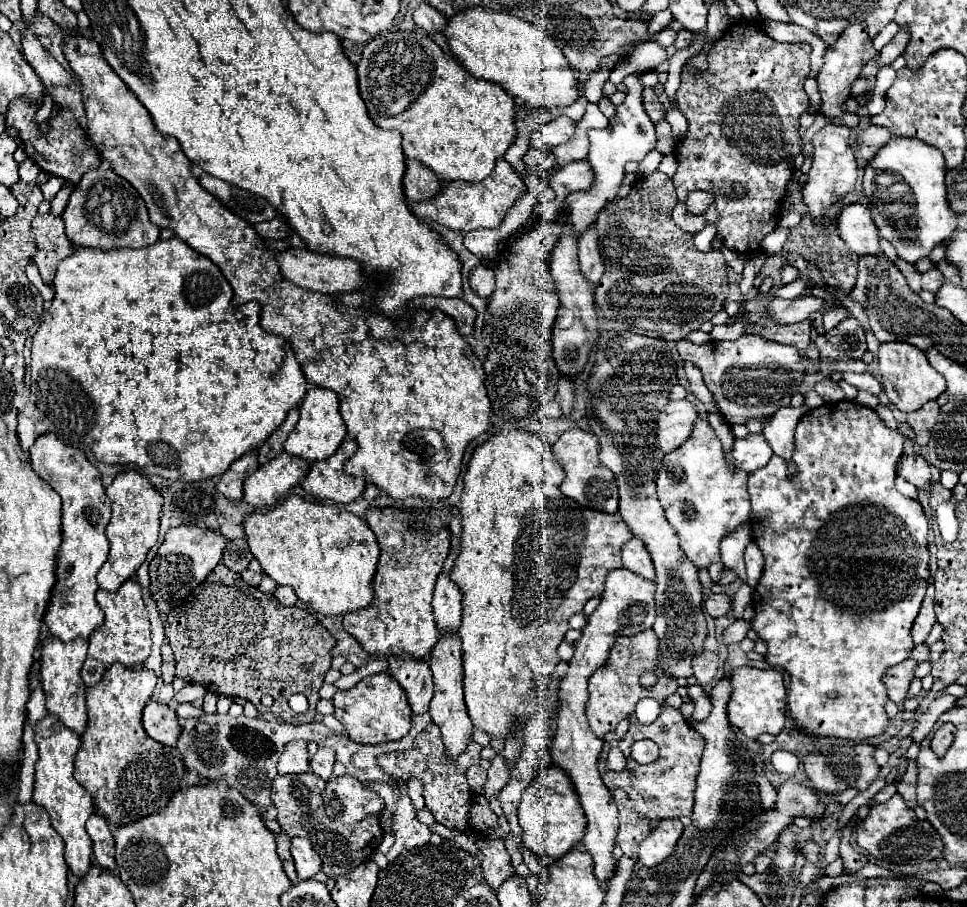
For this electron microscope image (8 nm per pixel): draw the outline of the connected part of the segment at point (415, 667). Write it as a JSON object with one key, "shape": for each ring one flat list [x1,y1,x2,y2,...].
{"shape":[[388,658,388,672,404,686,414,714,428,712,434,696,434,682,428,662,412,658]]}

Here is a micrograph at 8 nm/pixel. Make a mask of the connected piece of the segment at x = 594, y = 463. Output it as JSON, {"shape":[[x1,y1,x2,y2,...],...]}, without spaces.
{"shape":[[580,428,566,430,564,434,558,436,558,440,552,444,552,452,560,460,564,472,566,472,566,478,560,484,560,490,564,496,580,502,586,508,594,508,600,512,616,512,618,510,616,478,606,466,600,464,598,450,600,450,598,438,590,432,580,430]]}

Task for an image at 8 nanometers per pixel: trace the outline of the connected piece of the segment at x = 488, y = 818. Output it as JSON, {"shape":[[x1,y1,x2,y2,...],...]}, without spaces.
{"shape":[[486,800,484,804,476,802,476,804,472,806,472,810,470,810,470,826,472,826,474,830,492,828,492,826,496,826,496,822,498,822,498,816,490,810,488,800]]}

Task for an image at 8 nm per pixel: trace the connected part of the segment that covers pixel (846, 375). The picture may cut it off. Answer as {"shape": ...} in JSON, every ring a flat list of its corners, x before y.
{"shape":[[842,372,842,378,844,378,848,384,856,386,858,390,866,390,866,392,876,394,876,396,878,396,880,390,882,390,880,382,878,382,872,374,868,374,868,372,862,372,862,374,858,374,858,372]]}

